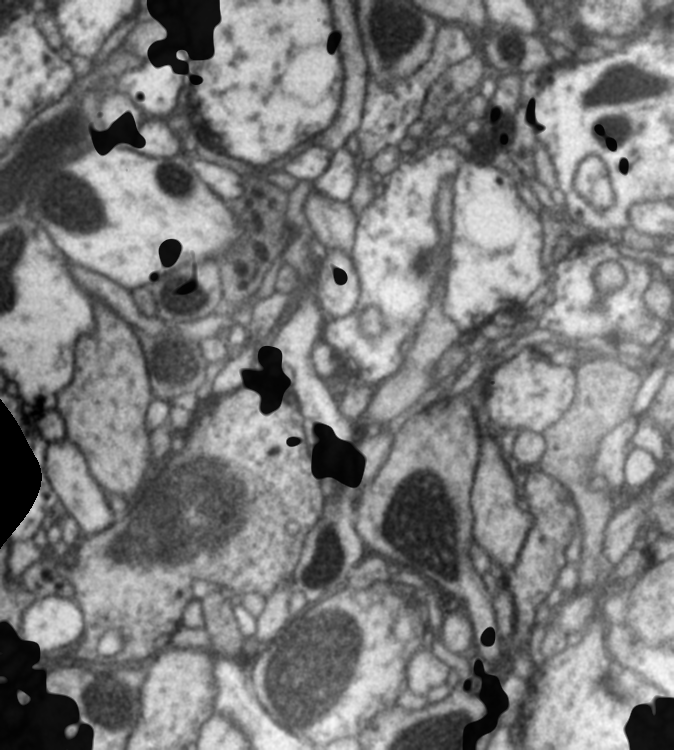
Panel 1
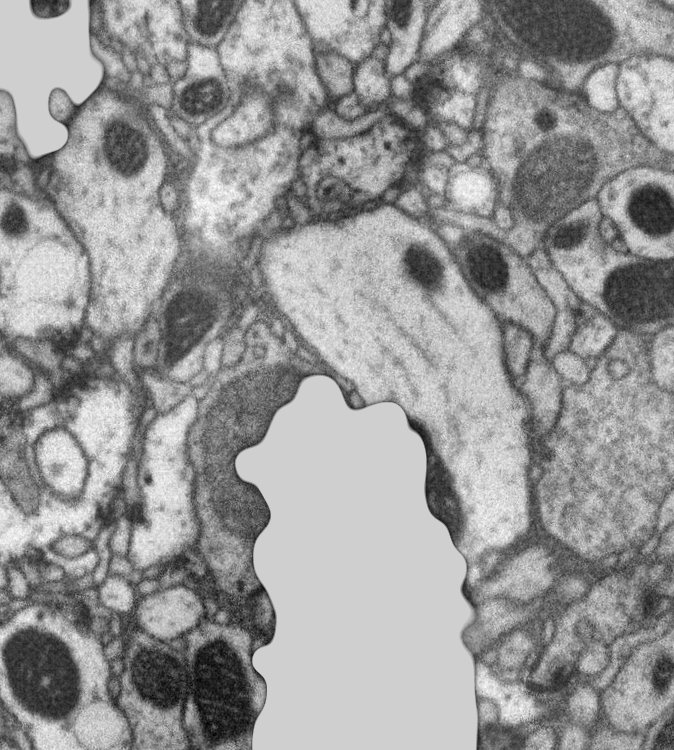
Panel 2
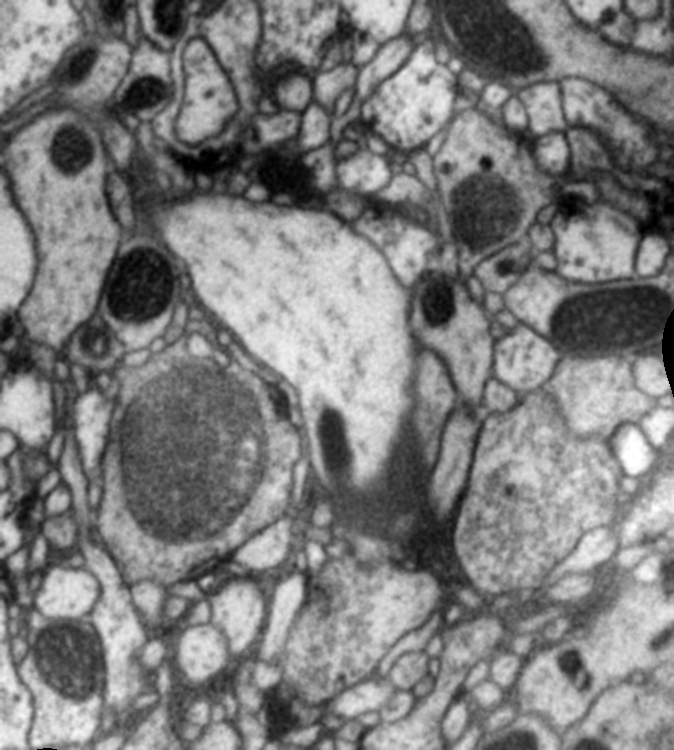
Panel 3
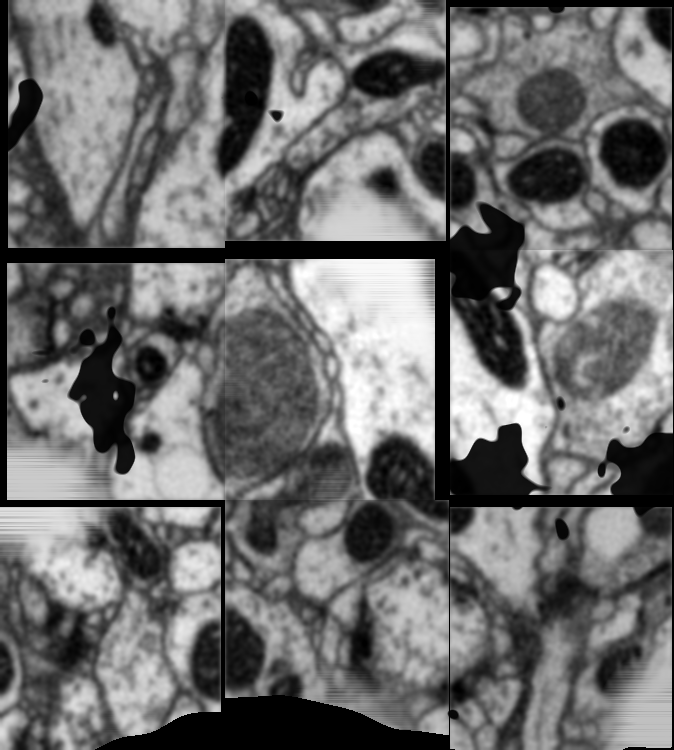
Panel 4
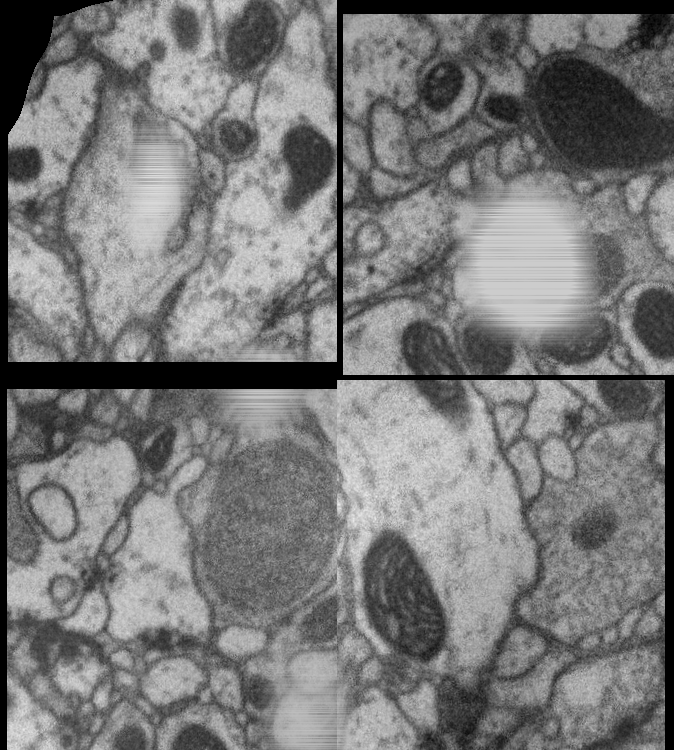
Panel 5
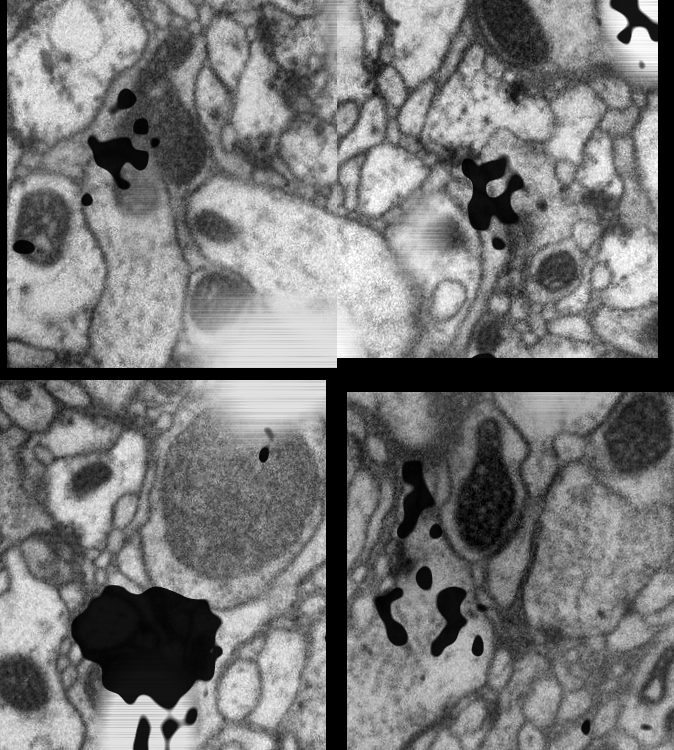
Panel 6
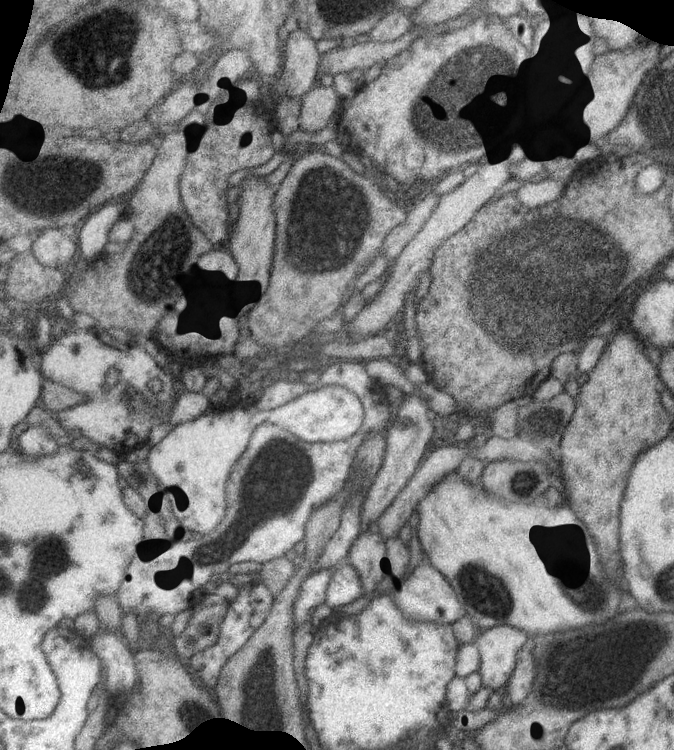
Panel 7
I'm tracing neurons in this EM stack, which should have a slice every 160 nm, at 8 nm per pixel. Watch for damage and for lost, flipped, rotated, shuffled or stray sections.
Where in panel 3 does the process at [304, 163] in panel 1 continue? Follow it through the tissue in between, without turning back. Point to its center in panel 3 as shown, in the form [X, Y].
[365, 173]

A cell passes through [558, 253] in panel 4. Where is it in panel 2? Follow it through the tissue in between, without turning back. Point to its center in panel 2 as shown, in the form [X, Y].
[567, 303]

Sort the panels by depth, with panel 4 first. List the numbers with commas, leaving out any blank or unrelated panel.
4, 5, 2, 3, 6, 7, 1

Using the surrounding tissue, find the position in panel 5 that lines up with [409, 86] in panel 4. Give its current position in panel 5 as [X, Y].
[452, 245]

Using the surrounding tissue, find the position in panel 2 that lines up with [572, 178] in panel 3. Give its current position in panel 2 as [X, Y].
[619, 155]

